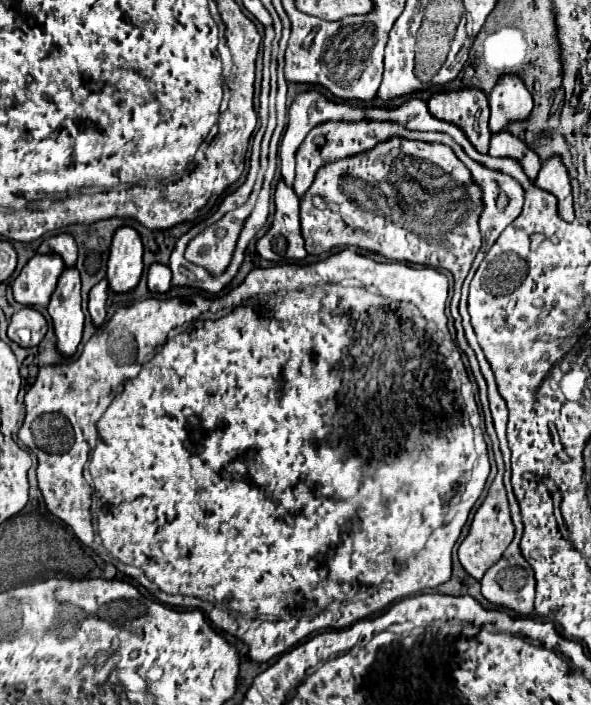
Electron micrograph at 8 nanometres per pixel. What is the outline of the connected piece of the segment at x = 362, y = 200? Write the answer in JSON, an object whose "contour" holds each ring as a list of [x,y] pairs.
{"contour":[[[391,138],[377,144],[373,150],[325,164],[317,172],[311,188],[313,196],[307,192],[301,202],[301,232],[305,238],[305,250],[309,254],[319,256],[333,248],[359,246],[379,252],[387,260],[445,268],[453,274],[455,294],[459,296],[461,284],[481,248],[477,220],[483,210],[483,200],[479,186],[471,180],[469,170],[449,146]]]}

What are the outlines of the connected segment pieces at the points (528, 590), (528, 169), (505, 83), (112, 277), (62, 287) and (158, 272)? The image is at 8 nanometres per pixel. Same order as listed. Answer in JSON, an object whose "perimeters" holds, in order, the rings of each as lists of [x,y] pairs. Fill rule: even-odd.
{"perimeters":[[[[507,492],[509,498],[509,510],[511,510],[511,520],[515,526],[515,538],[511,540],[511,544],[507,546],[507,550],[503,552],[501,560],[497,564],[493,564],[485,576],[481,578],[481,594],[485,600],[489,600],[495,606],[503,606],[509,608],[517,614],[529,616],[533,612],[533,602],[535,602],[535,578],[533,578],[533,570],[531,566],[525,562],[525,558],[519,552],[519,540],[521,540],[521,532],[523,532],[523,524],[521,524],[521,514],[519,514],[519,506],[517,500],[513,496],[513,492]],[[511,568],[519,568],[519,570],[511,570]]],[[[523,146],[523,154],[521,154],[521,156],[513,154],[513,160],[517,160],[517,162],[521,164],[523,172],[525,172],[527,178],[533,182],[535,176],[537,176],[537,172],[539,172],[539,168],[541,168],[541,162],[539,162],[539,158],[533,154],[533,150],[527,150],[527,148]]],[[[503,76],[489,94],[493,134],[505,130],[511,122],[525,122],[533,110],[533,98],[519,76]]],[[[125,226],[115,232],[107,262],[107,282],[111,292],[133,290],[143,274],[143,244],[139,234]]],[[[65,268],[47,306],[47,312],[55,328],[57,350],[63,356],[73,356],[77,352],[83,334],[83,312],[79,290],[81,280],[77,268]]],[[[153,264],[149,268],[149,274],[147,274],[147,288],[149,292],[169,292],[171,290],[171,270],[163,264]]]]}

